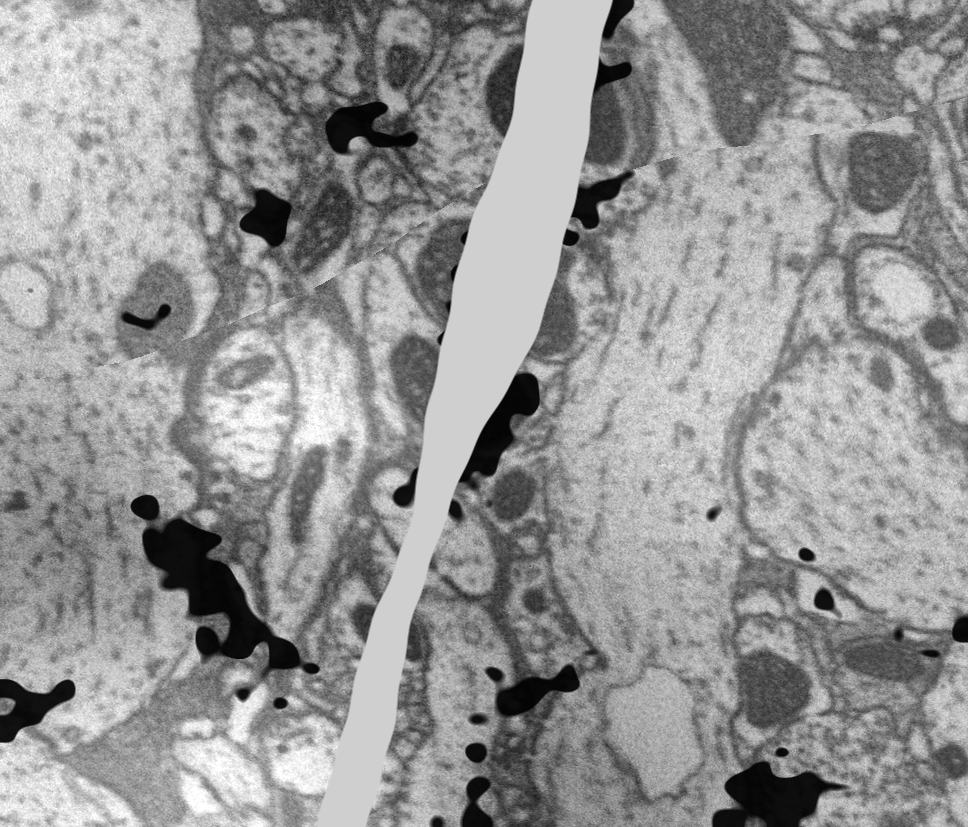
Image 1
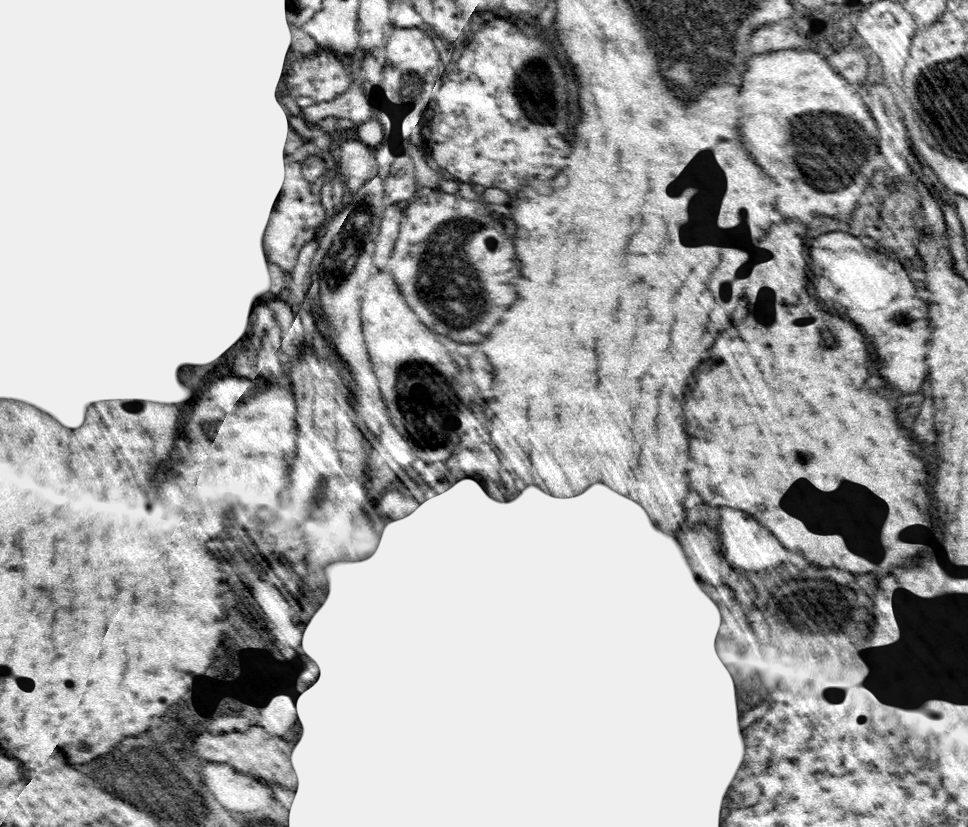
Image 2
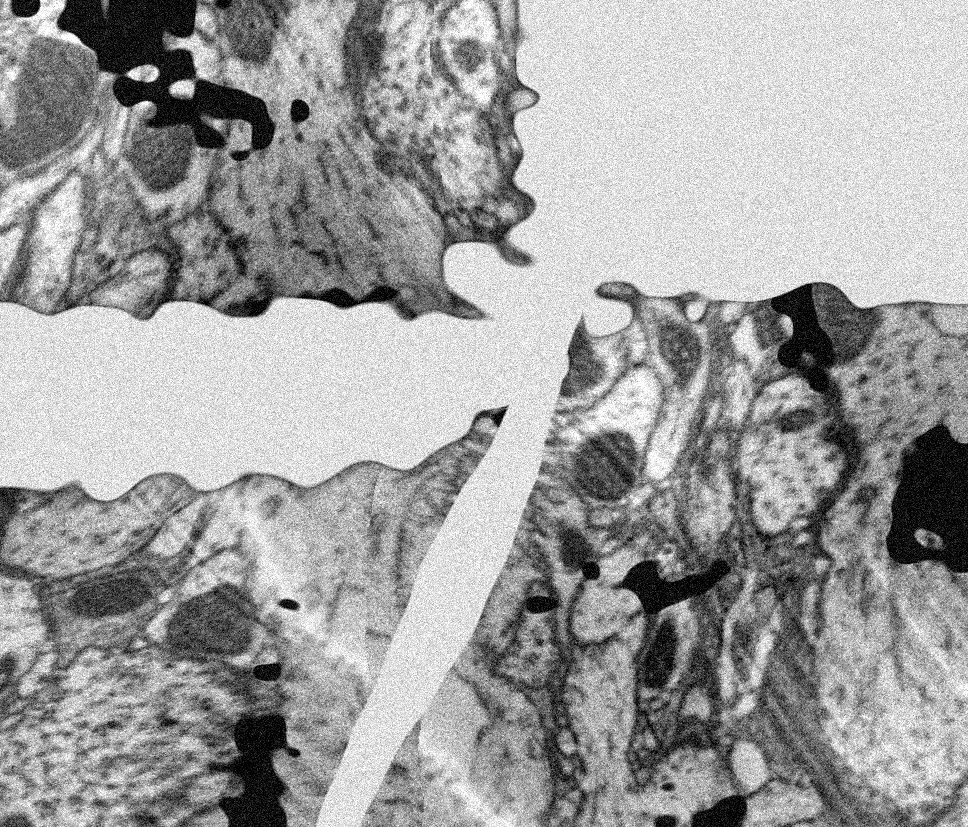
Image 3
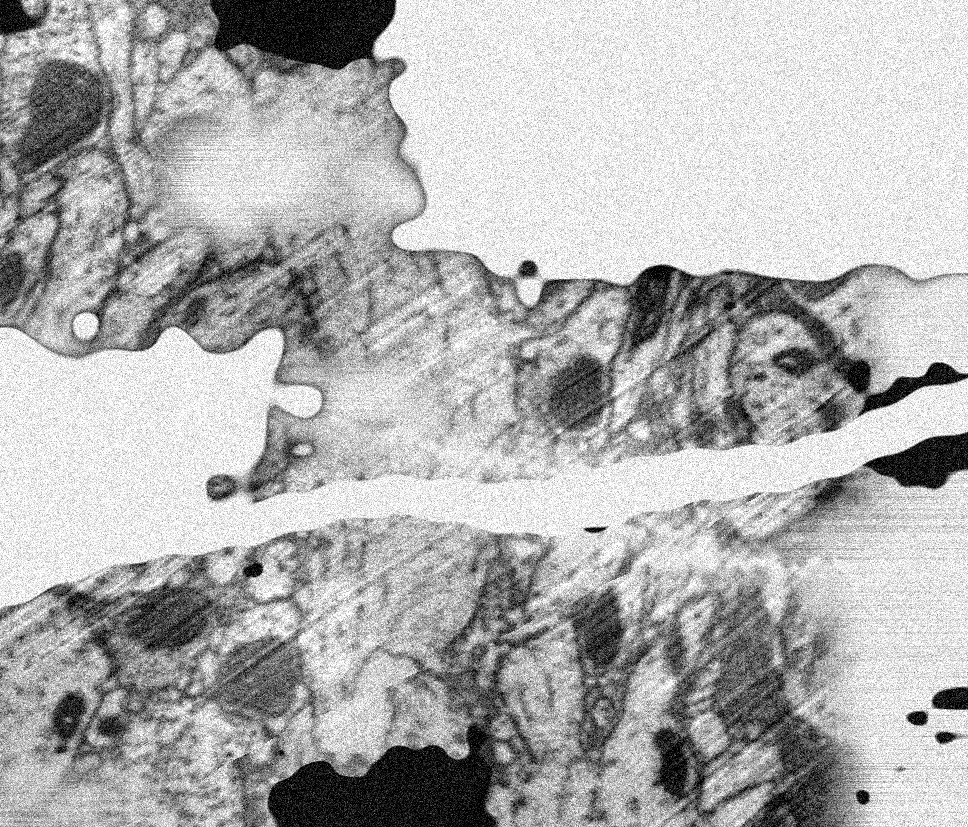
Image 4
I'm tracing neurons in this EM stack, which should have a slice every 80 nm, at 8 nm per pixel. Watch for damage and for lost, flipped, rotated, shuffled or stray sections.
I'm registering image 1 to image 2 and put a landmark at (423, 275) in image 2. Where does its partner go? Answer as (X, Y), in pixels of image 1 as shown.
(419, 266)

